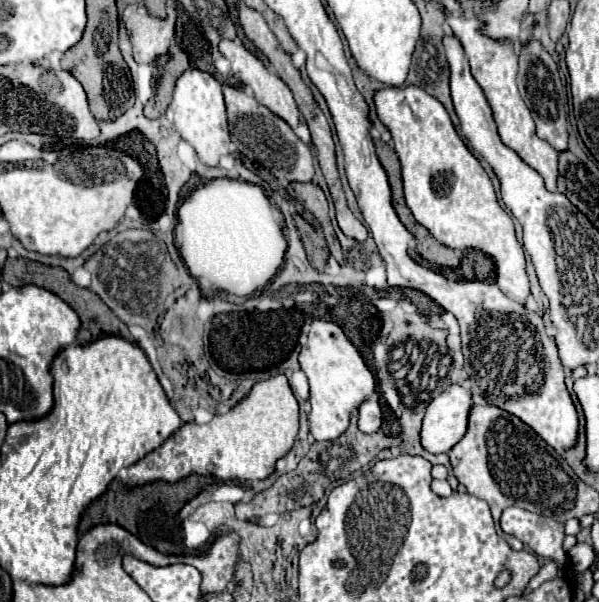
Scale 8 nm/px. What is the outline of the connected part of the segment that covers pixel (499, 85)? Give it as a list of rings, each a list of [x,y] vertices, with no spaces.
[[[451,16],[451,18],[447,18],[447,24],[457,34],[457,38],[461,40],[461,44],[469,56],[471,74],[479,82],[479,86],[483,88],[483,92],[487,96],[487,102],[493,110],[493,118],[495,118],[501,142],[505,146],[509,146],[511,150],[515,150],[525,164],[535,168],[541,174],[547,190],[555,192],[557,190],[557,156],[559,154],[545,140],[537,138],[537,134],[535,134],[535,124],[533,124],[531,112],[525,106],[525,102],[521,100],[519,90],[517,90],[517,82],[515,82],[517,80],[517,58],[515,58],[513,46],[499,44],[499,42],[479,34],[477,32],[477,26],[479,26],[477,18]]]

